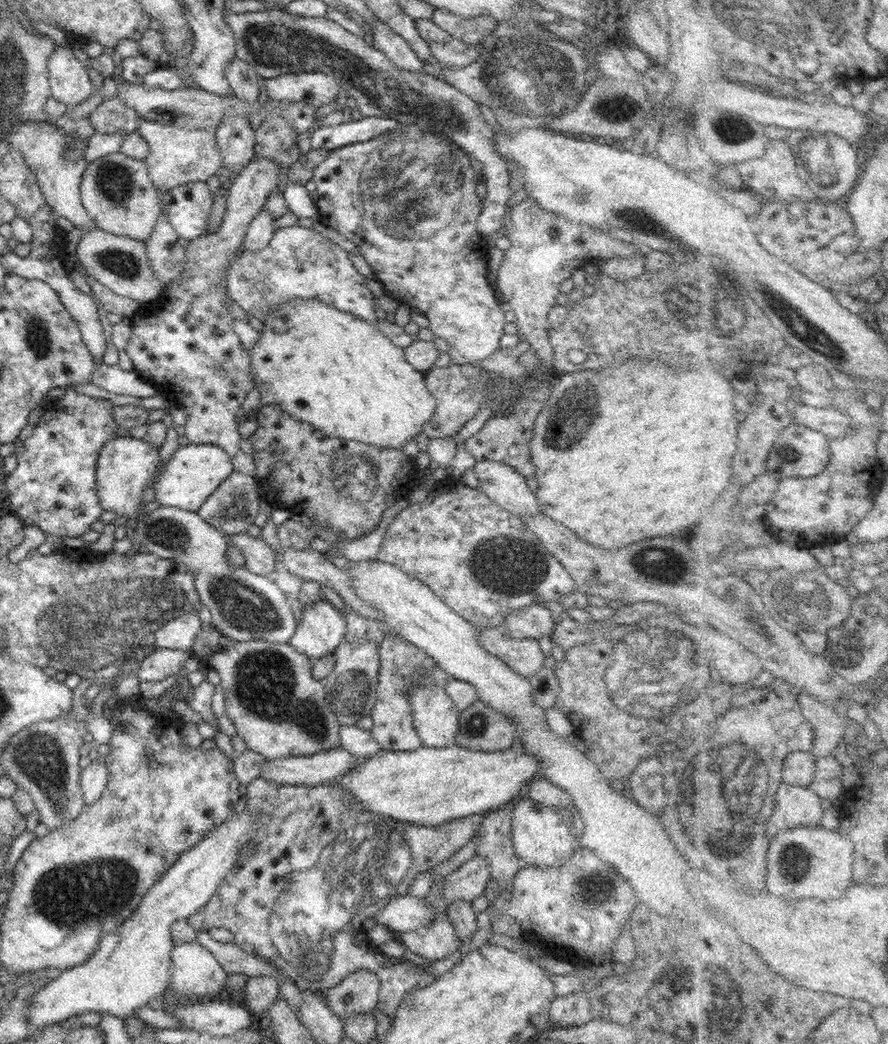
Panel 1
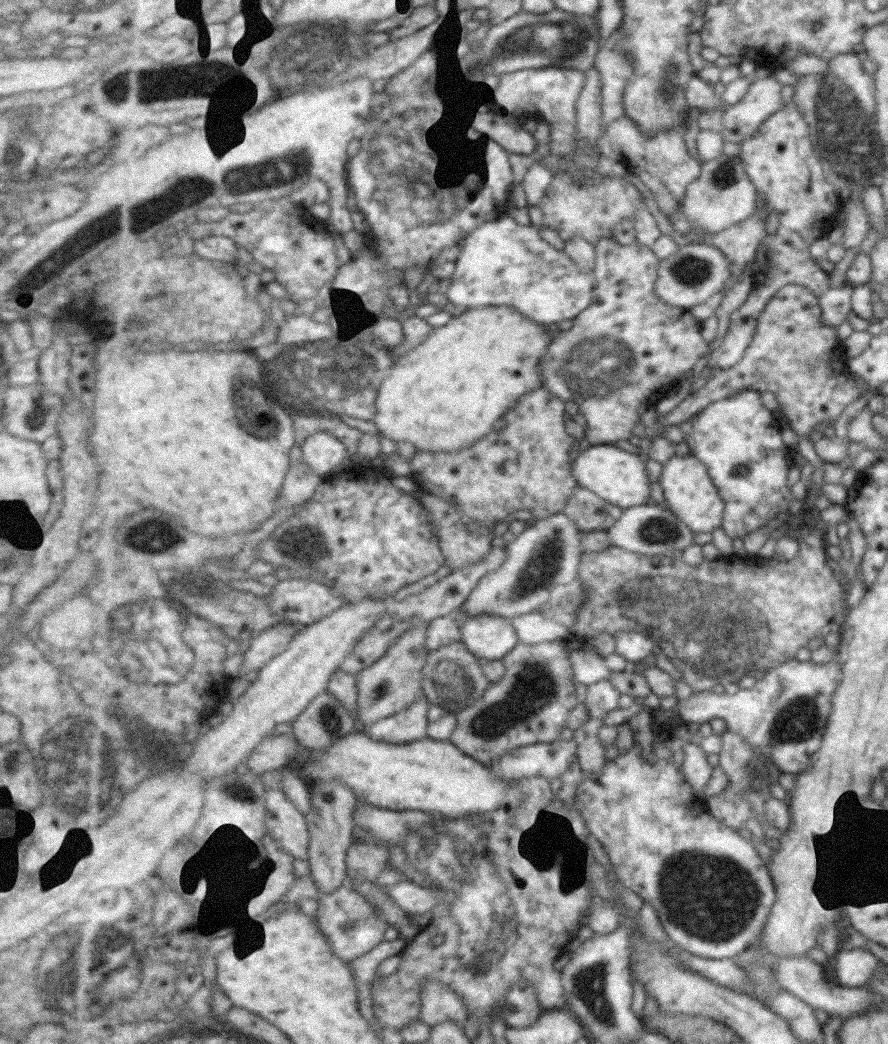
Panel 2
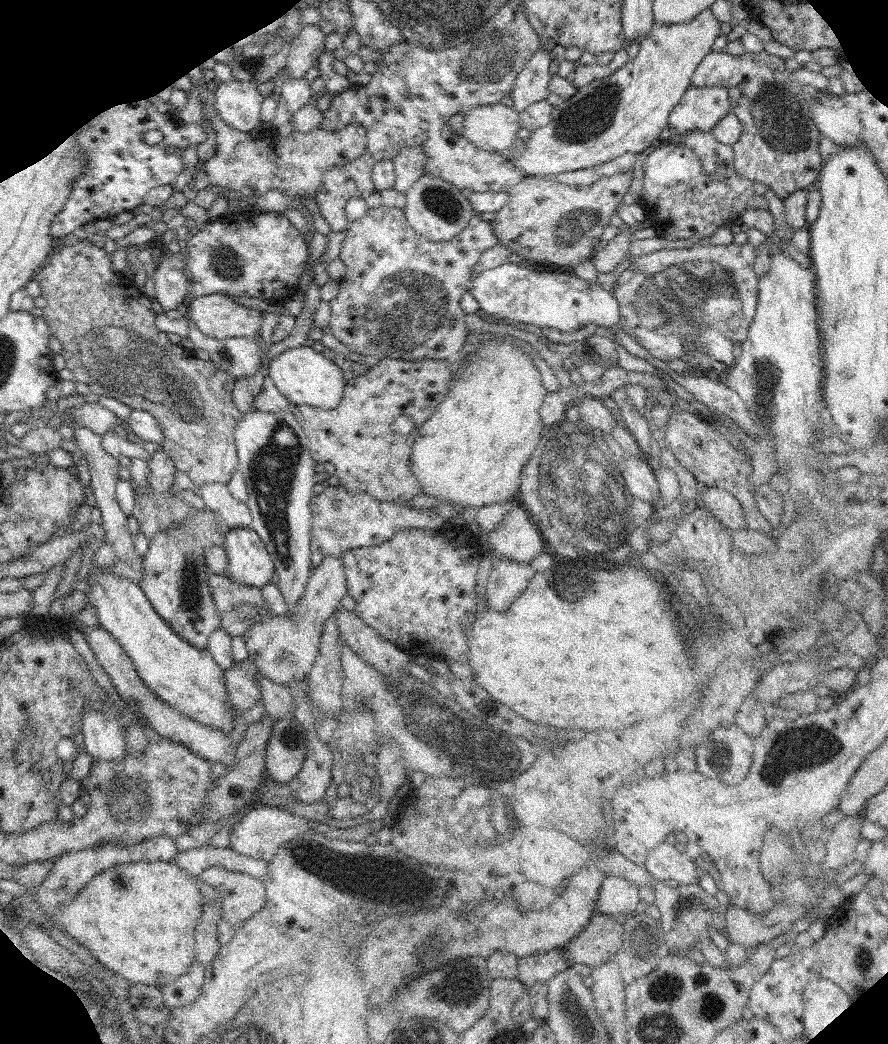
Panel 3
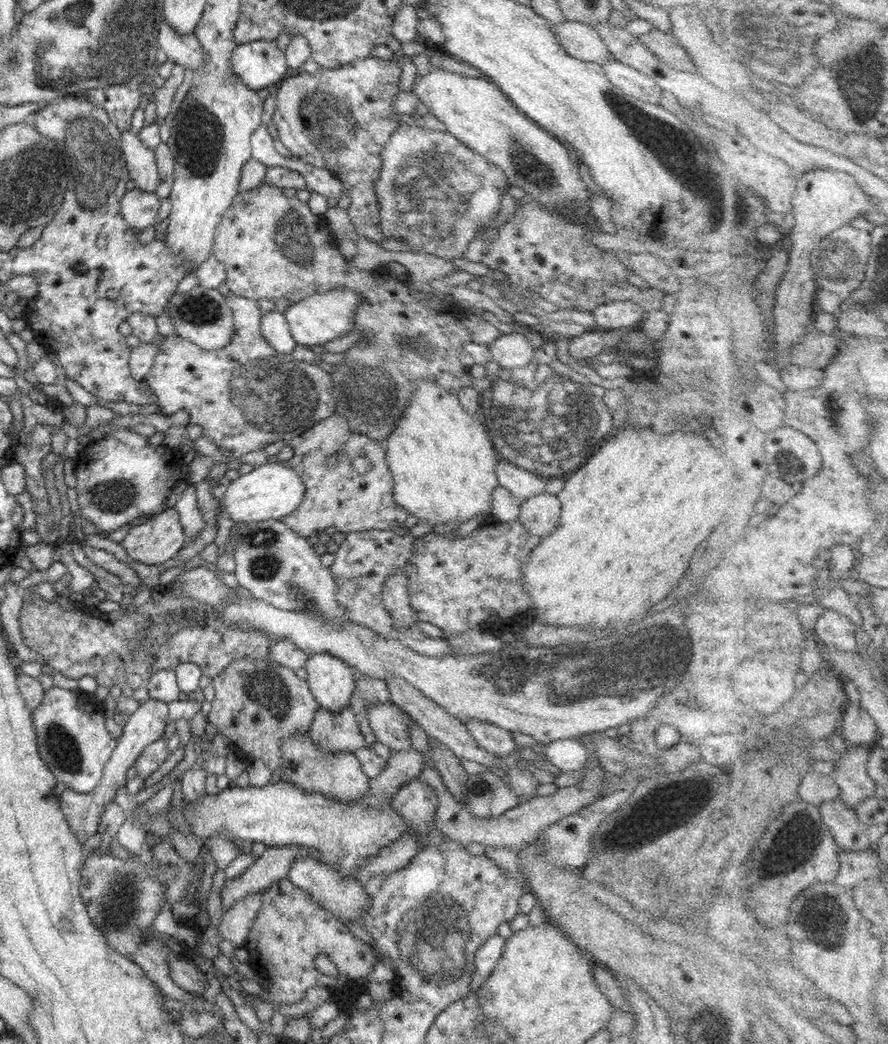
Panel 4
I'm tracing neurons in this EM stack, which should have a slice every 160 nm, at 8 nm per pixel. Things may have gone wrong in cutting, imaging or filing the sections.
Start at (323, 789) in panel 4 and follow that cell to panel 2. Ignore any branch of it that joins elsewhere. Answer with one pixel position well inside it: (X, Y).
(530, 705)

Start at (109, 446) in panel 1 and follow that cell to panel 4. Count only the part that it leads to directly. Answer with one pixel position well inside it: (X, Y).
(161, 540)

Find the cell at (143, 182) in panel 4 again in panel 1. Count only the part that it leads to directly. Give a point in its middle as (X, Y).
(70, 83)

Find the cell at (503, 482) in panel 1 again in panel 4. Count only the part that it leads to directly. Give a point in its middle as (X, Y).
(522, 484)

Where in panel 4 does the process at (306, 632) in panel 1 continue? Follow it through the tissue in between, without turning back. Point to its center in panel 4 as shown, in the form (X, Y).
(330, 681)

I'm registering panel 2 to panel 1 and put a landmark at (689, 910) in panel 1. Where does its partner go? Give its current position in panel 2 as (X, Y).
(100, 878)

